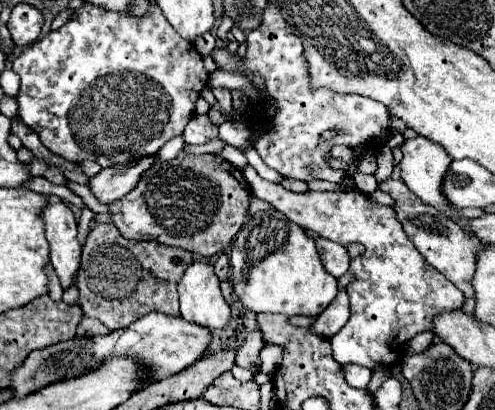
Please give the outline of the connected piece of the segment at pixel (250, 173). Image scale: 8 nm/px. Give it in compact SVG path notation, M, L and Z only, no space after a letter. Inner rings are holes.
M252 166L242 170L252 194L270 202L302 228L312 228L318 236L338 244L364 244L364 254L350 260L354 280L346 286L350 296L350 320L330 338L336 362L360 364L370 370L388 366L404 356L404 346L410 338L430 330L432 318L440 310L454 310L464 304L464 294L446 280L436 268L428 266L424 256L404 234L390 206L372 202L360 192L304 192L294 194L280 184L258 176Z

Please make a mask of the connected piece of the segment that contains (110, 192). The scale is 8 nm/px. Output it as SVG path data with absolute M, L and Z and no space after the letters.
M154 156L144 158L144 162L134 162L132 166L104 168L96 176L90 178L88 188L102 204L116 202L124 194L128 194L128 190L132 190L132 186L136 186L140 174L144 170L148 170L148 166L152 166L152 164L154 164Z

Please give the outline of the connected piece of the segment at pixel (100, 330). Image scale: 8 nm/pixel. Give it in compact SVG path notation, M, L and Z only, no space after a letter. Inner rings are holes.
M82 320L76 332L78 336L96 336L96 334L108 334L110 330L98 320Z

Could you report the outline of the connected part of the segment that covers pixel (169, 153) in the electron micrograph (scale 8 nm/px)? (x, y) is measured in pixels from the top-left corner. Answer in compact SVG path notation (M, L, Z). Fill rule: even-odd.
M172 138L172 142L168 142L158 154L156 154L156 162L164 162L164 160L172 160L178 156L178 152L182 150L184 140L182 138Z

